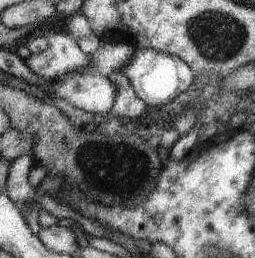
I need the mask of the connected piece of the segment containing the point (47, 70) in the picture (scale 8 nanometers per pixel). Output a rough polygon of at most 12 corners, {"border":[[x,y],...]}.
{"border":[[63,28],[40,33],[47,49],[24,59],[36,79],[51,81],[87,64]]}

